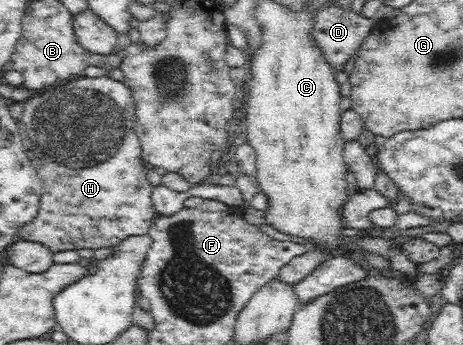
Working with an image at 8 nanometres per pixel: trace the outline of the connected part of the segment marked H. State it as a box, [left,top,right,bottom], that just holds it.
[17,75,158,253]

